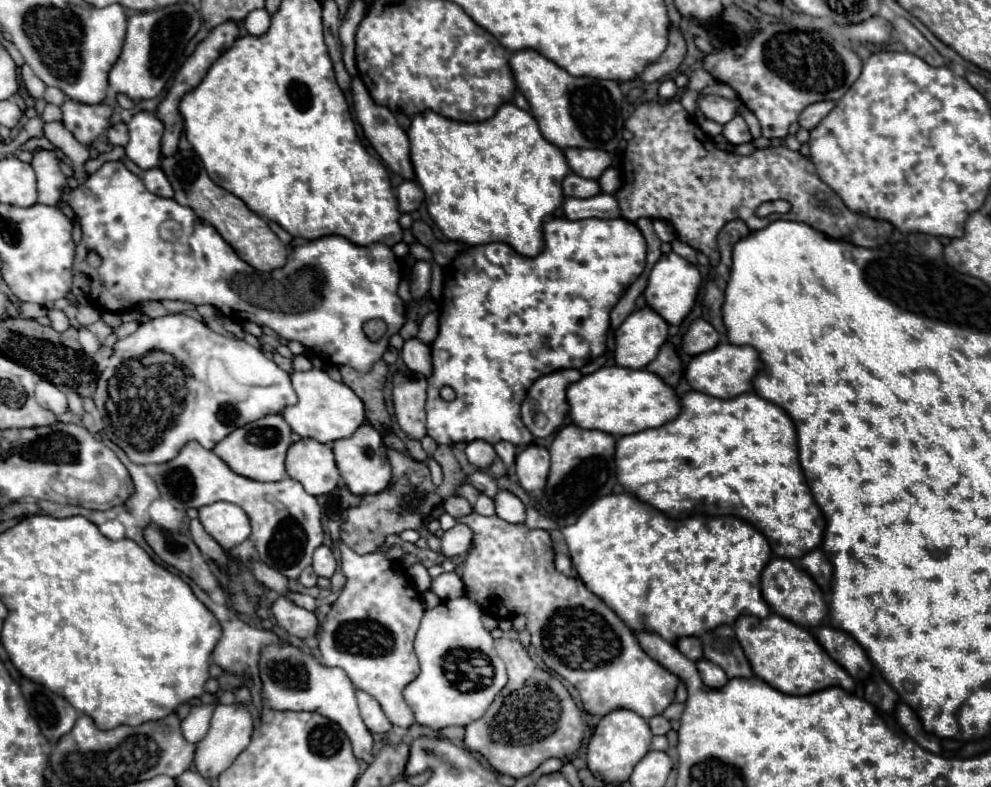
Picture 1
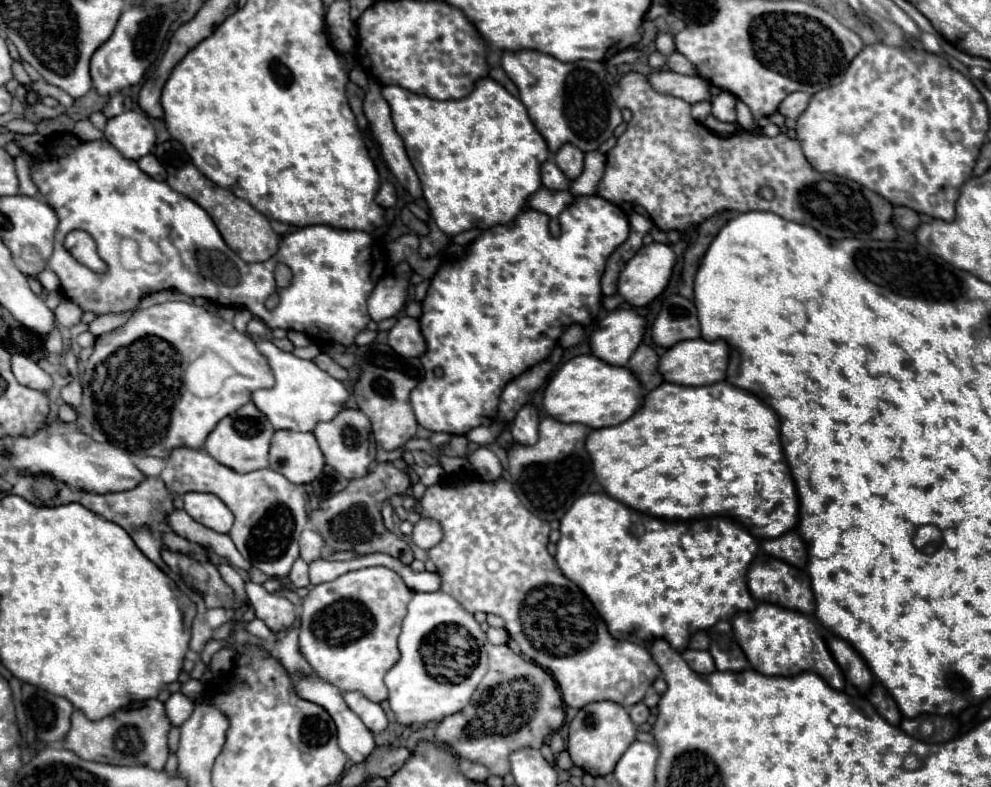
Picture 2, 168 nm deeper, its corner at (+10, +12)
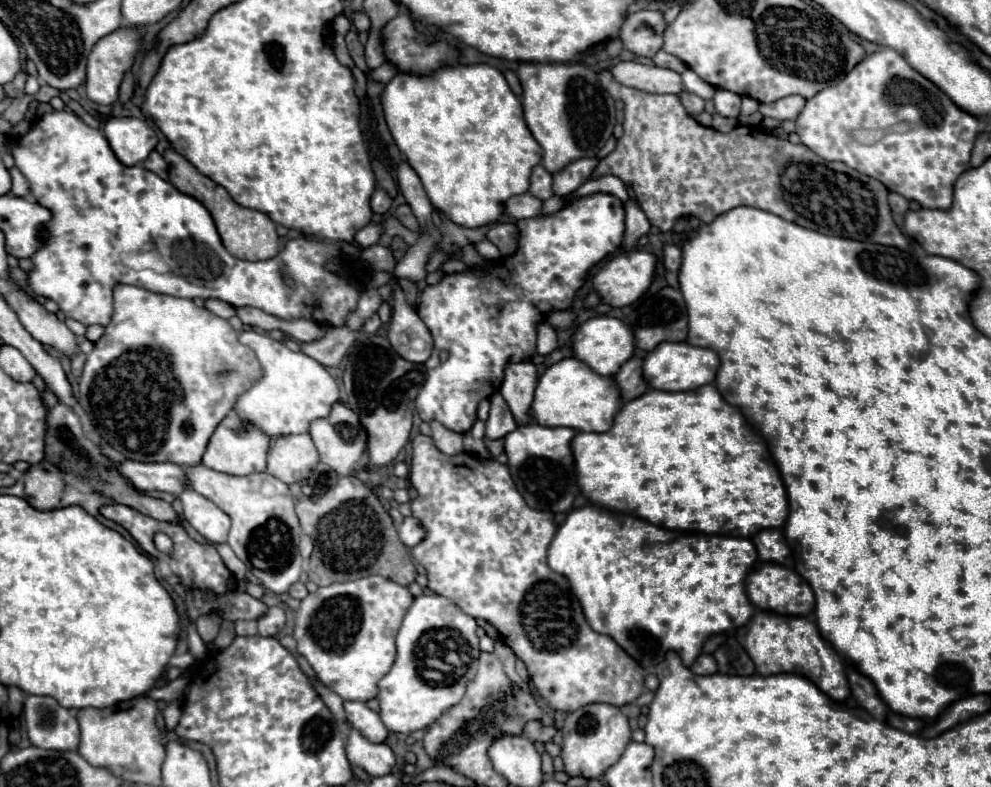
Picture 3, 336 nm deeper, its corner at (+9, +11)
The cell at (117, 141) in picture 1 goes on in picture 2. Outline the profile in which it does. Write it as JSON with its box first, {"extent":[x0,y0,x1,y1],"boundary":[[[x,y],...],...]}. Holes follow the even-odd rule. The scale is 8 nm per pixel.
{"extent":[103,94,125,118],"boundary":[[[115,94],[109,98],[109,102],[103,106],[103,114],[107,118],[115,118],[117,114],[121,114],[125,108],[123,108],[123,94]]]}

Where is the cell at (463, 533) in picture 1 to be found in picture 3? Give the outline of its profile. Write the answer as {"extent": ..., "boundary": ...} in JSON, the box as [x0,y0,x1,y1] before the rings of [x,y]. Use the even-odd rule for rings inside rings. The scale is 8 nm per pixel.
{"extent":[398,517,424,547],"boundary":[[[404,517],[404,521],[398,527],[398,535],[400,535],[400,541],[406,547],[414,547],[414,545],[418,545],[424,539],[424,529],[422,529],[418,519]]]}

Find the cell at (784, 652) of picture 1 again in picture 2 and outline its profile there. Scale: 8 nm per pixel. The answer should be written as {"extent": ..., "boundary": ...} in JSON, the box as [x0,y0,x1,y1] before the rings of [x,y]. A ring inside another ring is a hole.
{"extent":[733,604,843,690],"boundary":[[[759,604],[753,612],[737,614],[733,620],[733,632],[741,644],[749,664],[765,676],[793,676],[797,672],[815,672],[829,682],[835,690],[843,690],[843,674],[833,660],[825,640],[817,632],[817,624],[805,614],[785,610],[773,604]]]}

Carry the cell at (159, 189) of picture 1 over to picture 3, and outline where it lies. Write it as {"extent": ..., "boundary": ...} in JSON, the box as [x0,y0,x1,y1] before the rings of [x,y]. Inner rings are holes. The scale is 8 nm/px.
{"extent":[144,151,168,179],"boundary":[[[152,151],[152,153],[148,155],[148,159],[144,161],[144,167],[146,167],[148,171],[156,173],[156,175],[162,177],[162,179],[168,179],[168,165],[166,165],[166,161],[162,159],[162,155],[160,155],[158,151]]]}

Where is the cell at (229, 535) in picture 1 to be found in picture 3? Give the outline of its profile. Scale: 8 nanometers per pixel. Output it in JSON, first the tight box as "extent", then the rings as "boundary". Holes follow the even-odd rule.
{"extent":[180,489,230,543],"boundary":[[[186,489],[180,495],[184,507],[184,519],[210,543],[226,543],[230,531],[230,517],[216,507],[210,499],[198,495],[194,489]]]}

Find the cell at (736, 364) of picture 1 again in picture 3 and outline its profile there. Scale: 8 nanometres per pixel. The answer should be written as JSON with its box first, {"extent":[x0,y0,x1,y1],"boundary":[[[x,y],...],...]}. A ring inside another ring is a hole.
{"extent":[642,343,718,391],"boundary":[[[660,343],[654,351],[644,355],[642,375],[650,389],[660,391],[692,391],[702,385],[714,383],[716,371],[718,371],[718,355],[712,349],[704,347],[692,347],[688,343]]]}

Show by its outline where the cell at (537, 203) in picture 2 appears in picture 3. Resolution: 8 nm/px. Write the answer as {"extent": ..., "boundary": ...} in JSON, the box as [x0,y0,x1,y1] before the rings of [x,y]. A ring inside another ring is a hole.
{"extent":[504,193,542,221],"boundary":[[[530,193],[514,195],[504,203],[504,213],[510,215],[514,221],[536,217],[540,213],[540,209],[542,209],[542,201],[532,197]]]}

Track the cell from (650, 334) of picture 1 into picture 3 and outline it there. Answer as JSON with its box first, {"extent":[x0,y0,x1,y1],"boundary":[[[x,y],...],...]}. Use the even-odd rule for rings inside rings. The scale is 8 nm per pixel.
{"extent":[570,317,634,377],"boundary":[[[592,317],[576,327],[576,331],[572,335],[570,351],[572,351],[572,357],[586,363],[594,373],[598,373],[602,377],[614,377],[618,373],[618,367],[634,355],[634,337],[620,319]]]}

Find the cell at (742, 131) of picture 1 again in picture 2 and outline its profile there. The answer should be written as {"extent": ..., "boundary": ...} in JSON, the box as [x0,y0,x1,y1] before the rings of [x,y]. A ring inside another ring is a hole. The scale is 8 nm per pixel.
{"extent":[713,92,737,124],"boundary":[[[723,92],[719,96],[713,98],[713,116],[721,122],[729,122],[729,124],[735,124],[737,122],[737,116],[735,116],[735,102],[737,98],[729,92]]]}

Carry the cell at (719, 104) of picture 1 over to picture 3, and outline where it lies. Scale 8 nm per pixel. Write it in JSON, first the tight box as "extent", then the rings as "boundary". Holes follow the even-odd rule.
{"extent":[610,61,682,93],"boundary":[[[620,61],[610,69],[612,77],[626,85],[648,93],[674,93],[682,91],[682,79],[676,71],[662,69],[656,65],[642,65],[634,61]]]}

